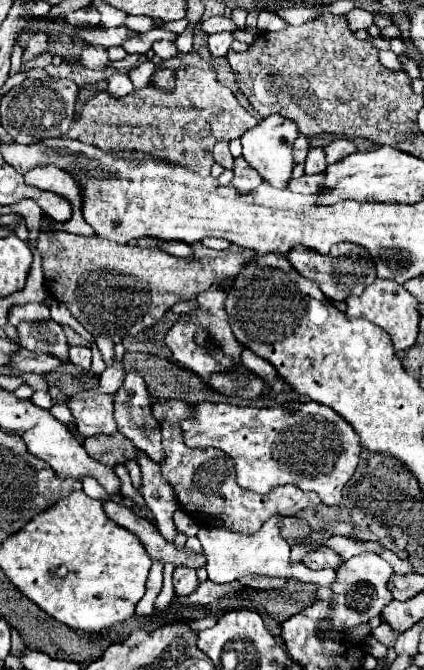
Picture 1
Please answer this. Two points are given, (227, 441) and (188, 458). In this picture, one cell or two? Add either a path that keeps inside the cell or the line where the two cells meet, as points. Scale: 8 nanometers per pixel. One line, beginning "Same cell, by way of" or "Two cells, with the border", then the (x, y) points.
Two cells, with the border (193, 413), (191, 417), (183, 420), (179, 426), (182, 430), (185, 444), (192, 449), (216, 448), (229, 455), (233, 459), (236, 481)

